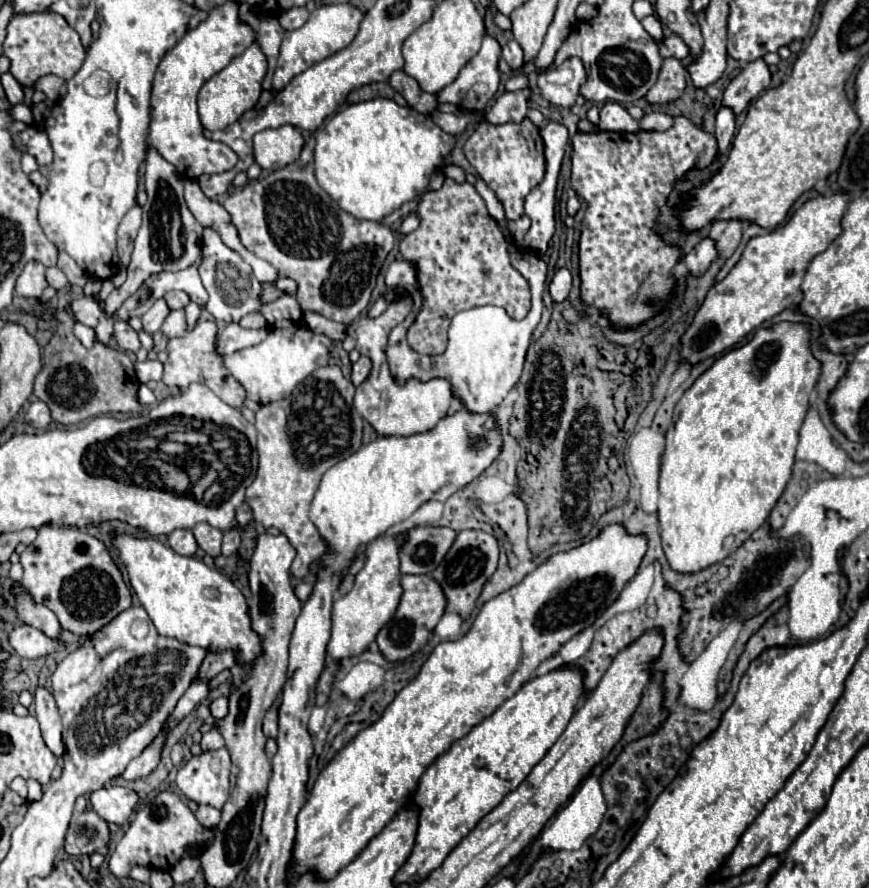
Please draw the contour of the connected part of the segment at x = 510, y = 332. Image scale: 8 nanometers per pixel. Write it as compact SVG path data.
M511 249L511 265L529 281L531 295L533 295L533 305L531 305L529 315L521 321L515 321L507 315L505 309L495 307L495 305L461 311L451 321L449 345L445 353L437 357L419 355L407 343L407 329L409 329L409 323L413 323L419 313L422 298L419 290L411 294L413 299L411 315L391 331L389 343L387 343L389 367L399 383L411 377L419 377L421 381L427 381L431 377L447 377L447 381L451 381L453 393L457 393L461 401L465 403L465 407L471 409L473 413L495 411L501 405L501 401L507 397L507 393L515 387L515 383L521 377L533 331L541 319L541 309L543 309L541 293L545 289L545 275L547 275L545 261L523 249Z

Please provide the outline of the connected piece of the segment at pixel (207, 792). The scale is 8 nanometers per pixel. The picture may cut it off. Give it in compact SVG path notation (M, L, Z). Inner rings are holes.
M203 751L199 757L191 757L177 773L177 787L183 795L195 803L205 803L221 809L229 797L229 751Z

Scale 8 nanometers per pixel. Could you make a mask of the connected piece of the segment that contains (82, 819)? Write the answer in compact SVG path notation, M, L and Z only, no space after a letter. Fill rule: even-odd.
M91 809L83 811L69 825L65 837L65 853L67 855L93 855L101 847L109 843L107 823Z

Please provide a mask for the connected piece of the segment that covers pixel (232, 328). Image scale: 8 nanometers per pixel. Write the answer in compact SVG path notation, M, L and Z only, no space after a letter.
M237 323L227 325L227 329L217 337L217 349L221 355L231 355L235 351L259 345L267 337L269 329L243 329Z

